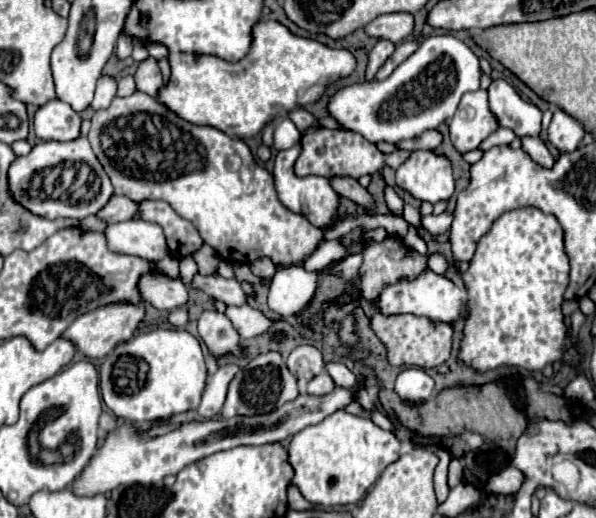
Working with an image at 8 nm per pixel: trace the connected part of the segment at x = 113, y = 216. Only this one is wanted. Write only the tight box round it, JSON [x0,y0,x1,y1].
[96,196,136,224]

